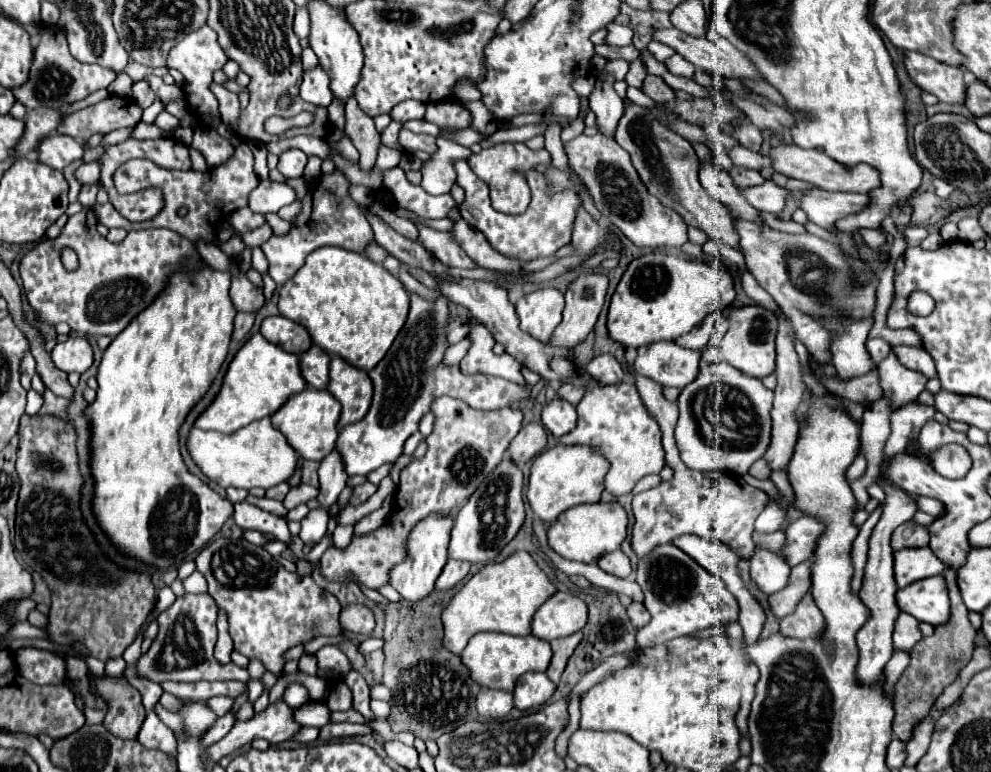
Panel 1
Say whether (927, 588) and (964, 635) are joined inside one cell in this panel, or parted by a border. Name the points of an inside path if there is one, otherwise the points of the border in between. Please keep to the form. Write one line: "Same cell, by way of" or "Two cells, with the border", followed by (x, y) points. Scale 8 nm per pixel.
Two cells, with the border (936, 627), (949, 623), (951, 617), (951, 601), (949, 598), (948, 586), (943, 574)

